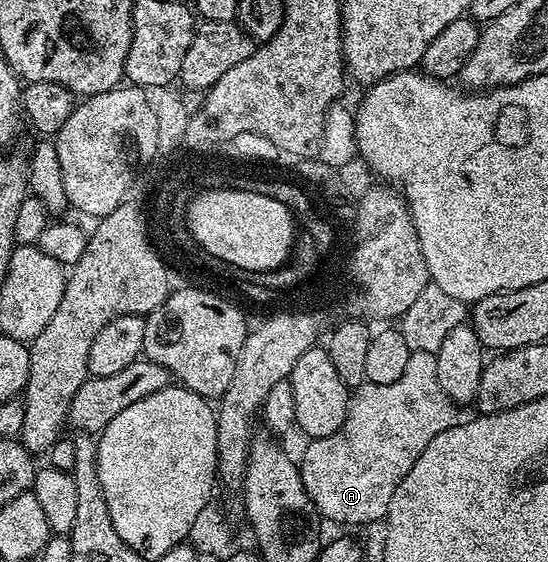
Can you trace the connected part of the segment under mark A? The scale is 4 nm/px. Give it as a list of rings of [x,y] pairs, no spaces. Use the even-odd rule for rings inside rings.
[[[428,351],[412,352],[400,380],[395,380],[392,384],[372,384],[365,381],[362,385],[353,387],[344,424],[340,424],[340,428],[336,428],[332,436],[309,439],[305,443],[306,451],[300,457],[304,488],[314,501],[319,515],[327,523],[381,523],[392,504],[396,488],[400,488],[400,480],[404,480],[404,476],[412,472],[412,464],[420,460],[420,452],[424,452],[424,448],[428,448],[428,444],[432,444],[432,440],[436,440],[440,432],[456,425],[460,418],[458,411],[459,407],[441,388],[436,376],[435,355]]]

